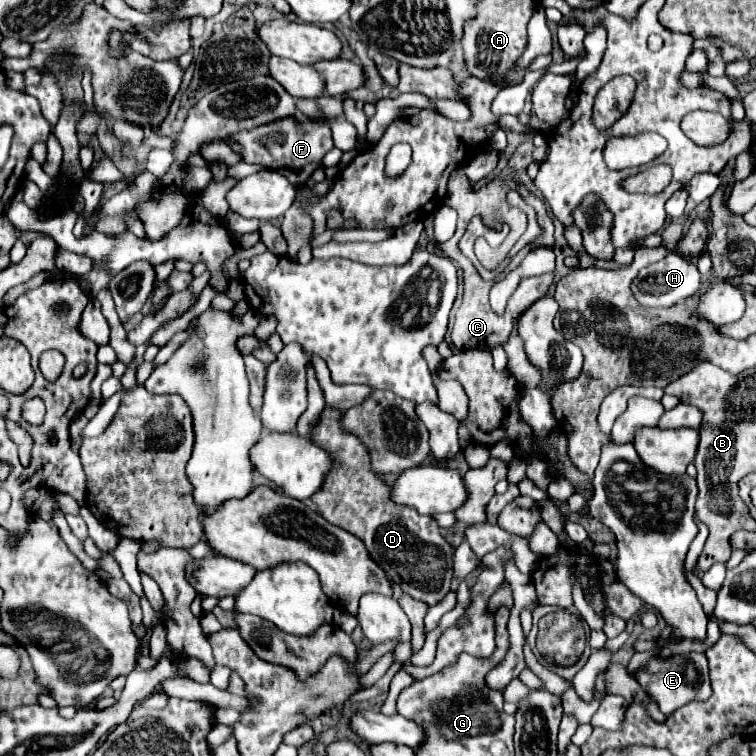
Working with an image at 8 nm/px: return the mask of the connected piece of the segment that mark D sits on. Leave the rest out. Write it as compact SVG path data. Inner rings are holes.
M326 408L320 416L320 424L314 430L314 442L318 440L320 448L330 454L332 470L326 474L322 488L310 500L328 522L360 538L370 552L370 558L380 564L390 580L400 584L406 594L430 606L438 604L450 590L450 544L442 540L440 528L430 516L420 516L412 508L400 508L390 500L388 486L380 482L374 472L370 472L366 448L358 442L356 436L350 436L340 428L338 418L340 412Z

